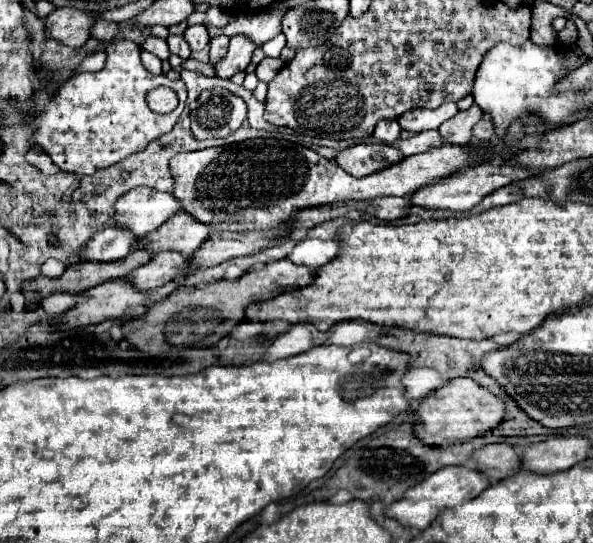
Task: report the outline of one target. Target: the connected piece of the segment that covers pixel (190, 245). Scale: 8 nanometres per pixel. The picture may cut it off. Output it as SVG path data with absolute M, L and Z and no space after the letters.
M178 212L168 218L162 228L152 232L152 236L138 238L134 248L148 248L148 252L184 252L184 256L194 254L200 244L208 238L212 228L194 220L186 212Z

